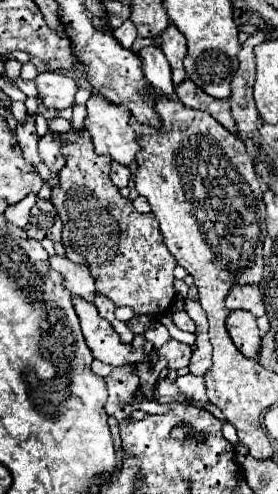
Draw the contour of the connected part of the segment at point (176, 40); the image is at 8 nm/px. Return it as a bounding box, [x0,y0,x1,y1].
[161,25,187,85]

